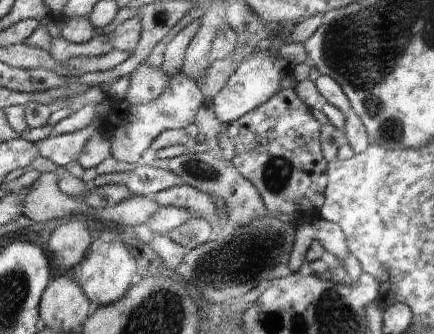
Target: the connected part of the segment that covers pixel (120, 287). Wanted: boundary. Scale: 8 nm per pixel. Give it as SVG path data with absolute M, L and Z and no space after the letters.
M103 228L100 238L91 246L86 260L78 269L77 278L87 295L99 307L113 305L123 298L139 279L137 259L131 255L127 245L123 243L119 228Z

